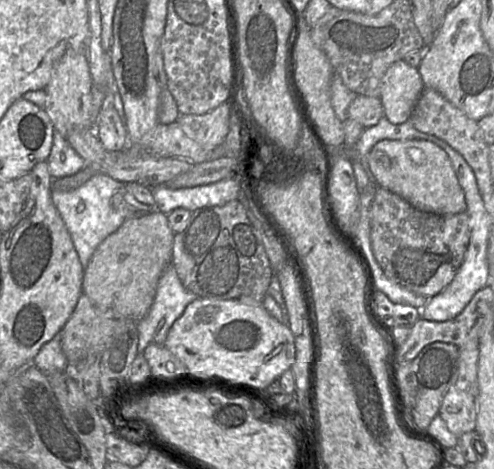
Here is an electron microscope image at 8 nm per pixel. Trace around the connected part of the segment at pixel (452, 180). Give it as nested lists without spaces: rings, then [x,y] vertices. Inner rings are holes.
[[[388,140],[376,143],[367,155],[370,170],[380,187],[400,196],[414,208],[436,215],[465,212],[465,195],[448,154],[433,142]]]

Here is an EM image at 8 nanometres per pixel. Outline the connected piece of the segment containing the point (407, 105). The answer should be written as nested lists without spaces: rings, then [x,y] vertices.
[[[404,59],[394,62],[383,78],[382,101],[384,116],[392,124],[402,124],[412,115],[425,86],[416,67]]]

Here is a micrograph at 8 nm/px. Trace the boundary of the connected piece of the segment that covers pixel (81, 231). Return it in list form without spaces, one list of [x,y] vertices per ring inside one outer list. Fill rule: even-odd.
[[[96,174],[72,191],[51,190],[52,202],[70,233],[84,270],[100,243],[114,233],[127,219],[150,213],[128,208],[125,202],[120,208],[113,209],[110,206],[110,200],[120,190],[124,193],[125,185],[105,174]]]

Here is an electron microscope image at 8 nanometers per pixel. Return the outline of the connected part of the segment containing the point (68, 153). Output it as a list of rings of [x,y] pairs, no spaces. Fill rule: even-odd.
[[[55,129],[52,148],[46,162],[53,179],[74,175],[86,166],[85,160]]]

